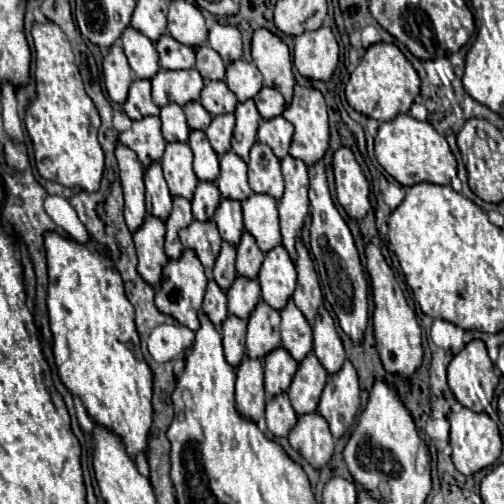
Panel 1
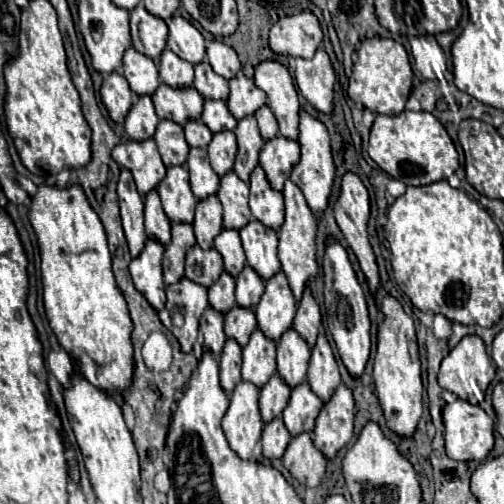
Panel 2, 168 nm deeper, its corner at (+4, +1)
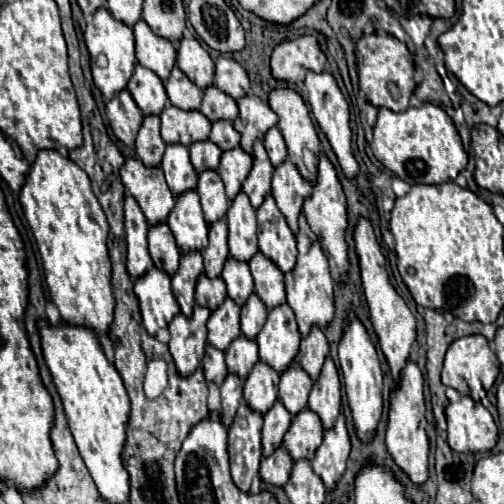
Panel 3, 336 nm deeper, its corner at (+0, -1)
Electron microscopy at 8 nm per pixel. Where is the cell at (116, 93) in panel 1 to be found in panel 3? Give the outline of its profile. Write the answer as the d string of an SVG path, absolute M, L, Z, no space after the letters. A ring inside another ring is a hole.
M122 90L106 104L106 116L110 120L110 128L114 136L120 142L124 142L128 148L134 148L134 140L144 120L144 114L136 106L128 90Z

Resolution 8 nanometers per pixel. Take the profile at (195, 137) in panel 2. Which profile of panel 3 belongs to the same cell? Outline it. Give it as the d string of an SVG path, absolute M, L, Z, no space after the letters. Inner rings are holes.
M210 140L196 142L190 146L190 160L198 174L204 172L204 168L216 170L220 164L220 156L222 156L222 150L216 144L212 144Z

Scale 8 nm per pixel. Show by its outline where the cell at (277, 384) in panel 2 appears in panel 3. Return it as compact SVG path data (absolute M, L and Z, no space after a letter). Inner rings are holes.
M280 400L264 414L262 426L262 456L272 456L272 452L282 444L284 434L292 424L290 412L280 404Z

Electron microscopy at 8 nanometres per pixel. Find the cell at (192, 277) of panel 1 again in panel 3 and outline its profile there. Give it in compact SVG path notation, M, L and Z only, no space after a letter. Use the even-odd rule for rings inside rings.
M196 306L192 318L178 314L170 324L170 354L176 364L176 370L182 378L194 374L204 358L206 348L206 322L210 318L210 310Z

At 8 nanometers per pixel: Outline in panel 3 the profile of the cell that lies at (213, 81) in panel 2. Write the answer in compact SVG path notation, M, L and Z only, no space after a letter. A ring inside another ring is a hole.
M212 86L212 88L204 90L200 112L204 112L204 116L208 116L210 122L216 122L216 120L234 122L238 116L238 106L236 106L234 98L230 98L228 94L224 94L216 86Z

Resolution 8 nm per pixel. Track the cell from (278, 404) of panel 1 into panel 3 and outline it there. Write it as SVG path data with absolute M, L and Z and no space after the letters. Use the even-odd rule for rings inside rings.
M280 446L276 448L276 452L268 458L262 460L260 464L260 480L270 484L270 486L284 486L288 482L290 470L292 470L292 458L288 456L288 452Z

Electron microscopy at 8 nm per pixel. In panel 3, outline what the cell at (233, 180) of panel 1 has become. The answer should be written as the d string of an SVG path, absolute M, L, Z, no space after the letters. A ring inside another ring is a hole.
M244 192L236 196L226 214L228 222L228 244L230 256L240 262L250 262L250 258L258 252L258 224L256 212Z

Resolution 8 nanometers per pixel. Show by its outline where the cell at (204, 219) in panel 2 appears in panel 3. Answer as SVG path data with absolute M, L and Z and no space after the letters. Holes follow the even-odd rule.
M224 220L210 224L208 238L210 238L210 242L208 242L208 248L202 252L202 256L204 256L206 276L216 278L216 276L220 276L224 262L228 260L228 228L226 228Z

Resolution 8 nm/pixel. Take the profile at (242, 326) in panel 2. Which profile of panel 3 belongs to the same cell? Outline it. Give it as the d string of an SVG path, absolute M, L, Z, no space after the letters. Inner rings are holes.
M240 336L228 346L224 356L226 356L228 372L236 372L236 376L246 380L248 372L258 362L258 346L256 346L256 342Z

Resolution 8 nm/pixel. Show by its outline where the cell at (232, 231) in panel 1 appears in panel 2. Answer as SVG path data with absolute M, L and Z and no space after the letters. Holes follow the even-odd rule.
M222 228L220 234L214 238L214 246L224 258L224 270L232 276L238 276L238 272L242 270L242 266L246 262L238 230L224 230Z

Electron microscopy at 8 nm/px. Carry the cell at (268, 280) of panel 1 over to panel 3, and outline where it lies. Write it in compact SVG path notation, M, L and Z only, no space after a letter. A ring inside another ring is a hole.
M288 304L268 312L268 320L258 334L256 344L260 350L260 362L272 366L276 372L284 372L294 362L300 346L300 332Z

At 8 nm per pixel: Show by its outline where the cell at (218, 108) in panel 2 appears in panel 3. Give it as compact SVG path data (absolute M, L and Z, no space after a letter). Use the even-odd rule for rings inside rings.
M226 120L214 122L212 124L212 132L210 132L210 140L220 148L220 150L232 150L240 146L240 134L234 130L234 126Z

